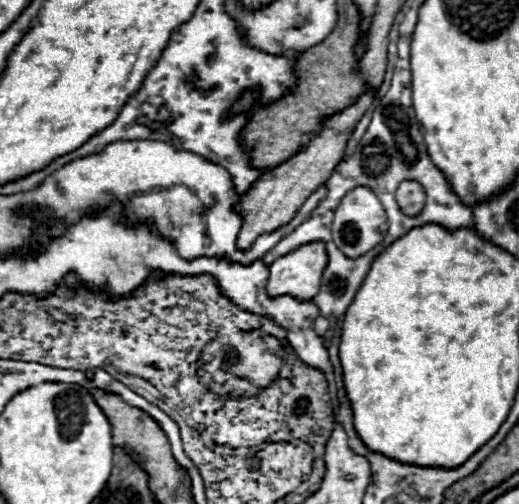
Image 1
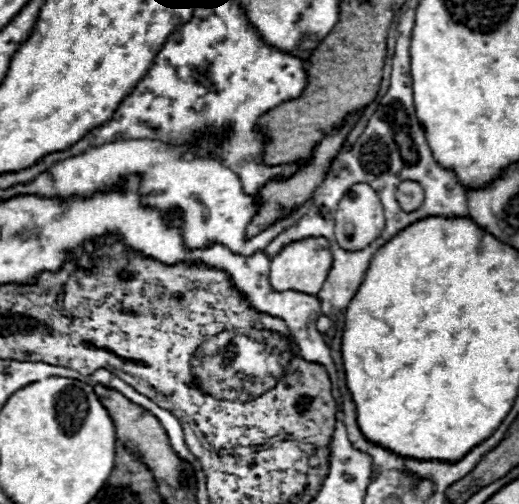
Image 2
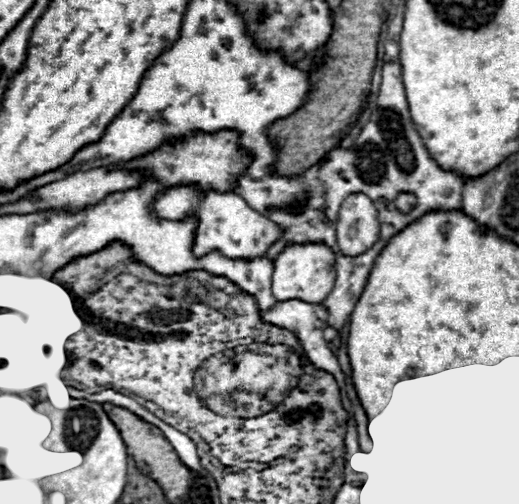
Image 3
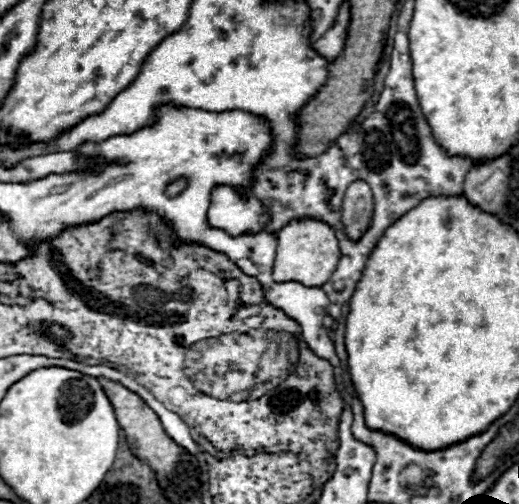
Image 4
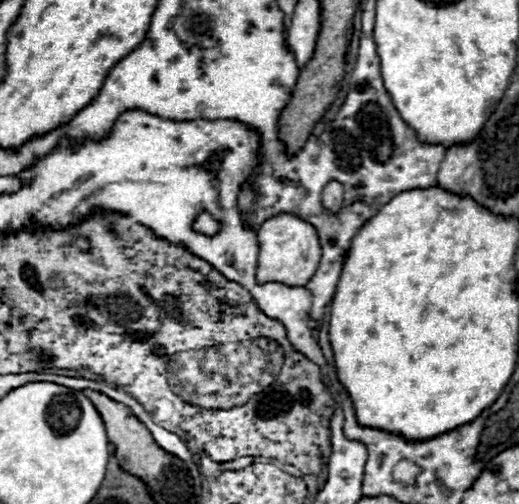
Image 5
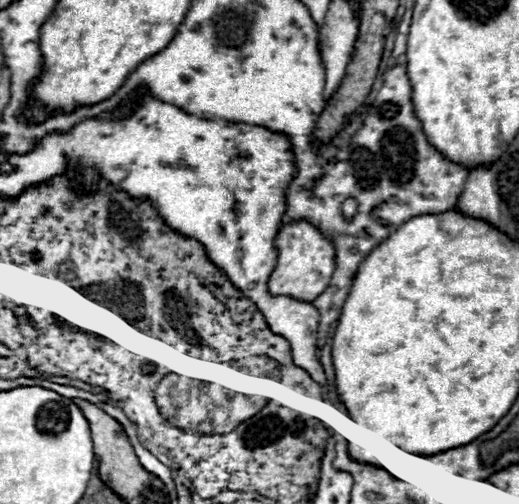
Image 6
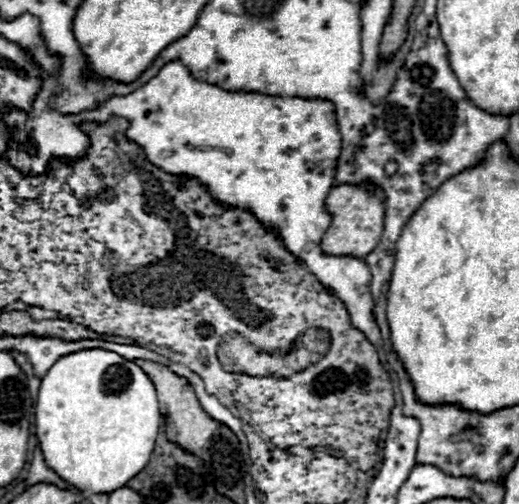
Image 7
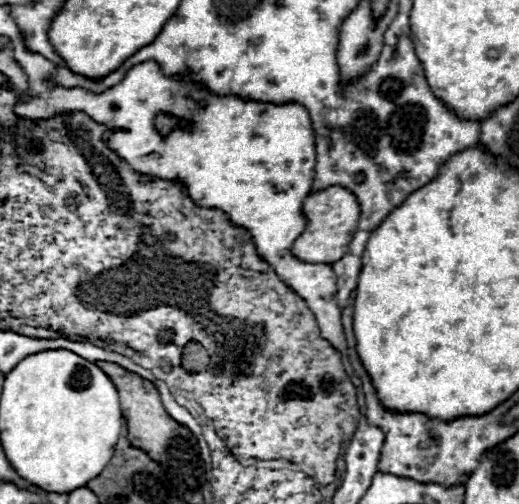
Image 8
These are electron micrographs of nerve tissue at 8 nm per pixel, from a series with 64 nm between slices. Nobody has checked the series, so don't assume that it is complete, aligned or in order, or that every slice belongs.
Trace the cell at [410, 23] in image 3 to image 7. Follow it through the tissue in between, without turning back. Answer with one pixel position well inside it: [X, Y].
[509, 0]

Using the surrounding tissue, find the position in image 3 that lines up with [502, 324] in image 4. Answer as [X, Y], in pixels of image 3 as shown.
[506, 327]

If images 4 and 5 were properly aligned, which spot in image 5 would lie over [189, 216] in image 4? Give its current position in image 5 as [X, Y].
[165, 228]

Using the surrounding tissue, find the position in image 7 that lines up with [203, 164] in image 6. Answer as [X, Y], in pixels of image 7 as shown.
[240, 144]

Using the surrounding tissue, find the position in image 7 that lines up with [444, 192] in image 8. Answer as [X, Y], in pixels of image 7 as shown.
[476, 177]

